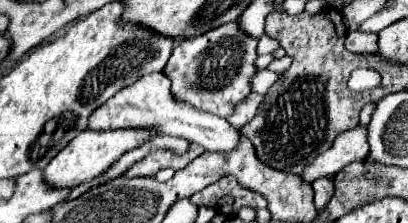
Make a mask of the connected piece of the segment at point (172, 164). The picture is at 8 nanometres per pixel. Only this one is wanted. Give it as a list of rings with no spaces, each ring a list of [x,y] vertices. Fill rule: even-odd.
[[[191,144],[189,152],[183,156],[175,156],[171,152],[151,152],[149,156],[145,156],[143,160],[139,160],[137,164],[133,164],[125,176],[127,178],[139,178],[139,176],[155,176],[159,170],[163,168],[173,168],[173,170],[181,170],[185,168],[193,158],[197,158],[203,152],[203,148],[199,144]]]

